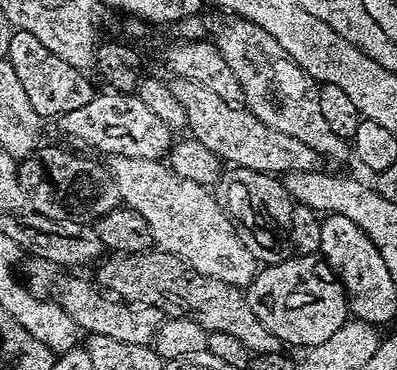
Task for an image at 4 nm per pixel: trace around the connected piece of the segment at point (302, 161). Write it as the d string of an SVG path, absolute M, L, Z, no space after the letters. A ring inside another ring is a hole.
M175 77L169 81L172 94L176 100L183 106L186 118L186 125L191 137L198 141L198 144L203 145L206 149L211 150L214 156L217 156L221 161L228 161L228 164L235 167L256 170L257 172L272 174L274 167L279 164L280 167L289 169L291 166L295 172L313 172L319 167L320 157L308 146L297 144L292 138L280 136L277 132L271 131L264 122L261 122L249 109L231 105L222 98L217 97L212 91L200 86L199 83L194 83L191 80L182 77Z

